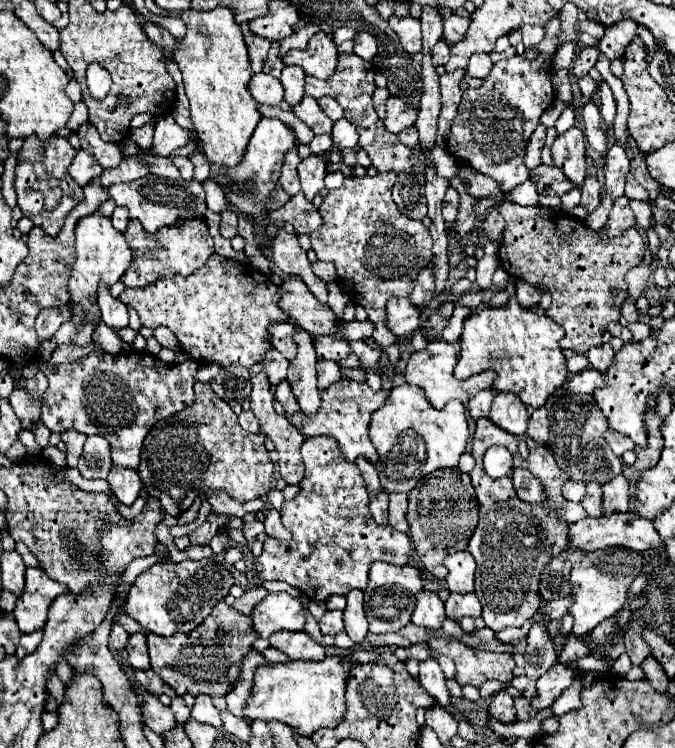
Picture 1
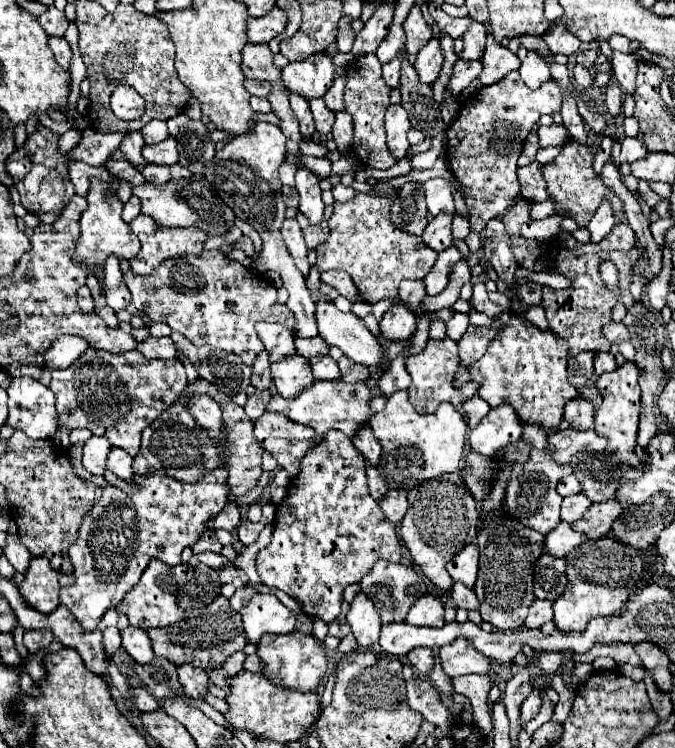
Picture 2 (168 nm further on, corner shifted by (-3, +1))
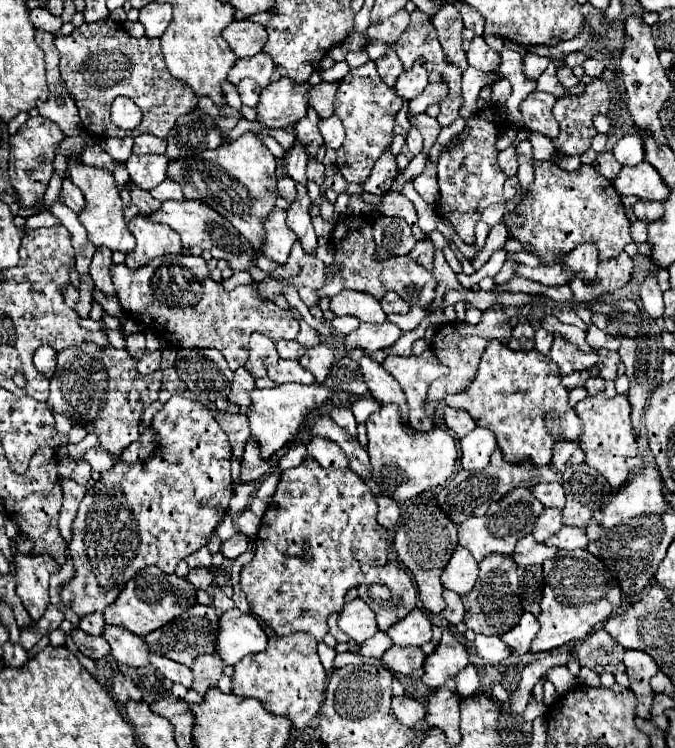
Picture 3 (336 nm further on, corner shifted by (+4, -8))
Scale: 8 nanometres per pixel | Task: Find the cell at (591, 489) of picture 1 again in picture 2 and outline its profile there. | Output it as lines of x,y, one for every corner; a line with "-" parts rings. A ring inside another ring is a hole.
583,493
567,497
563,499
563,505
561,505
561,519
567,523
573,523
579,517
583,517
589,507
591,507
591,501

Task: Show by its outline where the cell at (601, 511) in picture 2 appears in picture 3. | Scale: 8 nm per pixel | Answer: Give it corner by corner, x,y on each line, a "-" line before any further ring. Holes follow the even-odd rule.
562,526
554,536
550,536
546,542
546,546
552,546
556,550
576,550
576,548
584,548
588,544
588,538
584,538
584,530
582,528
574,528
574,526

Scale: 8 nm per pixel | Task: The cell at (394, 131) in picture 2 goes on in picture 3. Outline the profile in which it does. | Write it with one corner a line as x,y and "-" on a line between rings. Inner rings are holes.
390,150
384,152
382,158
380,158
380,160
376,162
376,166
372,168
368,180
364,182
364,186
362,186
364,192
376,194
376,196
388,192
390,186
392,186
392,178
396,176
396,170
398,170
396,158
390,154

